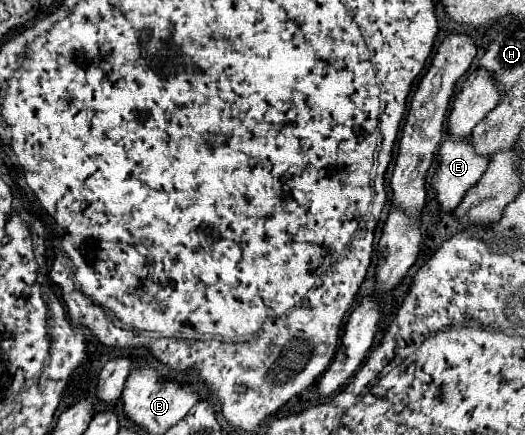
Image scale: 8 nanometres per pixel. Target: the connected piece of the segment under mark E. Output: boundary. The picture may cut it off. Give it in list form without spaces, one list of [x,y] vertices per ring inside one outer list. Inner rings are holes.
[[[447,138],[441,144],[437,154],[437,170],[433,174],[433,190],[435,190],[435,198],[441,212],[453,212],[459,206],[459,202],[463,200],[463,194],[471,186],[475,186],[475,182],[479,182],[479,178],[483,176],[487,164],[489,164],[489,158],[483,158],[483,156],[479,158],[479,154],[475,154],[469,140]]]

